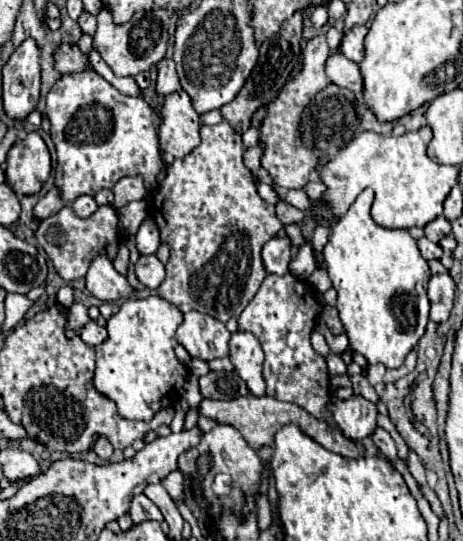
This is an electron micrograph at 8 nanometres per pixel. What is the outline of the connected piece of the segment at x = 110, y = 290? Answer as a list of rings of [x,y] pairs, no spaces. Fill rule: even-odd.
[[[98,256],[96,260],[92,260],[86,274],[86,288],[102,302],[126,300],[132,294],[132,286],[128,284],[128,280],[114,270],[112,262],[106,256]]]

